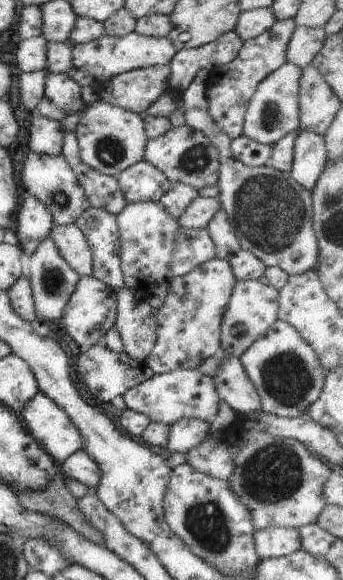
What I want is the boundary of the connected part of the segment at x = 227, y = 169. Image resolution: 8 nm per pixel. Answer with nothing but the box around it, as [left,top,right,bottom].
[180,69,318,275]

